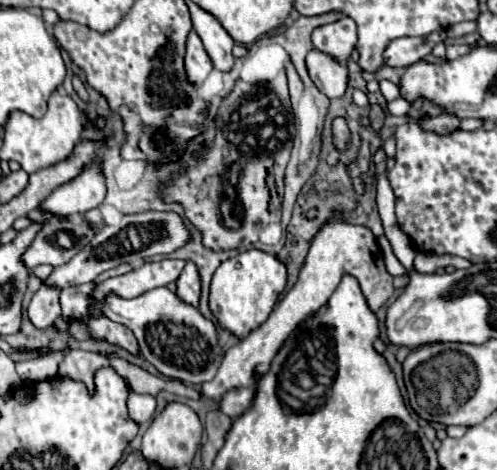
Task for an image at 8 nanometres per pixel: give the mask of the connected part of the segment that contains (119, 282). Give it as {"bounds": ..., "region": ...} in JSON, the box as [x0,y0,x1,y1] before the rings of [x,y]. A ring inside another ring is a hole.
{"bounds":[93,259,185,303],"region":[[[163,259],[159,263],[145,263],[141,269],[131,271],[121,277],[107,279],[97,285],[93,291],[93,299],[99,303],[105,303],[109,295],[117,295],[121,299],[135,299],[155,287],[167,287],[169,283],[175,283],[185,267],[185,261],[177,259]]]}

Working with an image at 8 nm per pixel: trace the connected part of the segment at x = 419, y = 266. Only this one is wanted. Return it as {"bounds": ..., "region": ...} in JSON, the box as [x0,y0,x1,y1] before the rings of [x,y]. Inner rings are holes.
{"bounds":[415,253,469,273],"region":[[[417,253],[415,269],[421,273],[433,273],[439,267],[453,266],[456,269],[469,269],[469,260],[453,255],[433,255],[433,253]]]}

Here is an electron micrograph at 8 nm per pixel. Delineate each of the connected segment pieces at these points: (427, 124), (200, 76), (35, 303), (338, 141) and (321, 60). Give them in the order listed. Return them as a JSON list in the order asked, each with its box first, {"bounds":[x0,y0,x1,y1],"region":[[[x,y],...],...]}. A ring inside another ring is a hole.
[{"bounds":[419,117,459,135],"region":[[[433,117],[433,119],[425,119],[425,121],[419,121],[419,125],[423,125],[427,131],[433,131],[437,135],[449,135],[453,131],[459,129],[459,119],[457,117]]]},{"bounds":[185,31,213,85],"region":[[[195,31],[189,33],[187,37],[187,53],[185,53],[185,65],[187,65],[187,75],[195,85],[201,85],[207,75],[213,69],[213,63]]]},{"bounds":[27,285,61,329],"region":[[[41,285],[41,289],[33,295],[29,307],[27,307],[27,315],[31,319],[31,323],[39,329],[51,327],[53,321],[61,315],[61,305],[57,299],[47,299],[47,291],[59,291],[57,287],[49,287],[49,285]]]},{"bounds":[333,119,349,149],"region":[[[335,119],[333,121],[333,135],[335,135],[335,145],[339,147],[339,149],[343,149],[343,147],[347,147],[347,143],[349,143],[349,129],[347,129],[347,121],[345,119]]]},{"bounds":[307,49,347,99],"region":[[[317,49],[307,53],[307,71],[315,87],[327,95],[329,99],[337,99],[347,89],[347,65],[339,65],[337,61],[331,61],[325,53],[319,53]]]}]

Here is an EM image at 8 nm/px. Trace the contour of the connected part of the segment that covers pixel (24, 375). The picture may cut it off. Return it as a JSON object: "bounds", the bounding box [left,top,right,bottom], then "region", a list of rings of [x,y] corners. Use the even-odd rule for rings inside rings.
{"bounds":[17,351,65,381],"region":[[[55,351],[47,357],[29,359],[25,363],[17,363],[17,373],[23,381],[47,381],[57,375],[57,365],[61,363],[65,351]]]}

